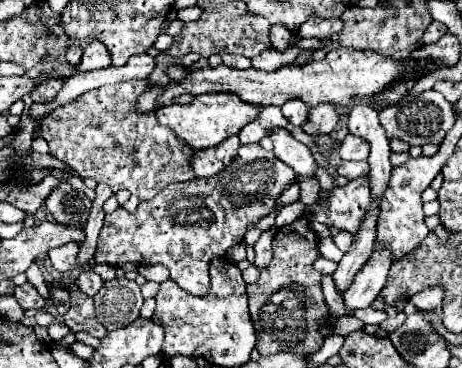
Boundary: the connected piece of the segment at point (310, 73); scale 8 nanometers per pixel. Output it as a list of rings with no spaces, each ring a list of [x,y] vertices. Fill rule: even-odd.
[[[337,47],[331,49],[323,59],[293,67],[285,65],[277,71],[235,71],[235,69],[225,69],[225,77],[221,81],[225,83],[203,83],[203,71],[215,71],[215,67],[203,67],[199,71],[189,71],[187,79],[183,81],[171,81],[165,87],[165,93],[157,99],[159,105],[171,105],[173,99],[181,93],[191,93],[191,95],[201,95],[201,93],[211,93],[211,91],[221,91],[221,93],[235,93],[241,99],[249,99],[251,105],[283,105],[287,99],[299,97],[303,99],[309,107],[315,107],[317,103],[335,103],[335,105],[349,105],[349,97],[363,97],[363,95],[373,95],[383,91],[387,85],[391,85],[397,75],[399,67],[405,61],[393,61],[377,55],[375,51],[355,51],[347,47]],[[249,85],[249,87],[247,87]]]

